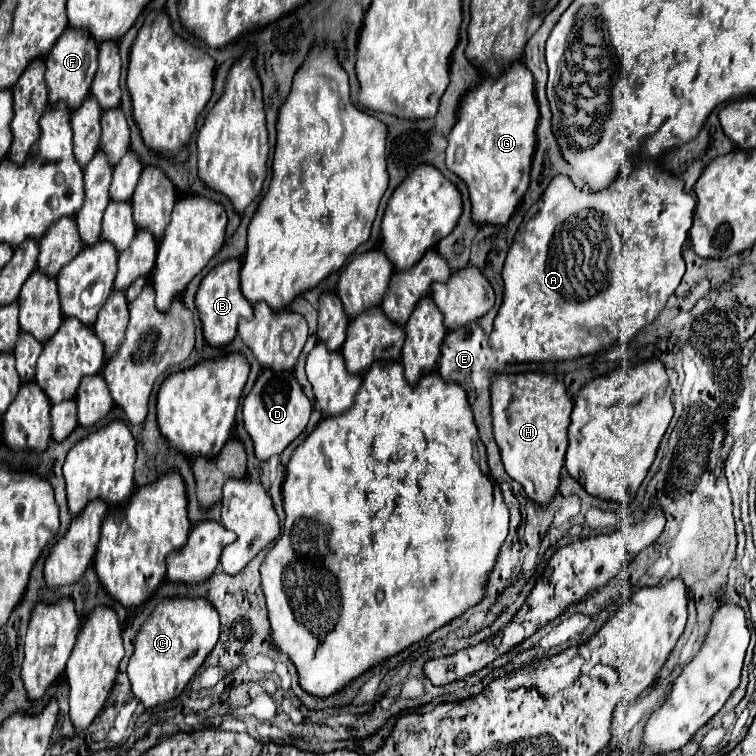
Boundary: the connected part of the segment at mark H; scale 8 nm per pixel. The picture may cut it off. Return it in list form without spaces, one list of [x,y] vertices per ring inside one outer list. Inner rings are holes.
[[[491,374],[493,438],[501,450],[505,472],[525,488],[533,502],[547,504],[559,486],[571,410],[573,400],[555,374]]]

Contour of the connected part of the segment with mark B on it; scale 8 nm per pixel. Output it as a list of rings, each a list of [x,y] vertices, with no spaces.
[[[231,258],[227,262],[217,264],[199,284],[199,290],[197,290],[197,296],[195,296],[195,306],[199,310],[199,318],[201,318],[201,324],[203,324],[205,340],[211,346],[229,344],[235,338],[235,334],[237,334],[239,320],[253,316],[251,304],[243,298],[243,294],[239,290],[239,270],[241,270],[241,262]]]

